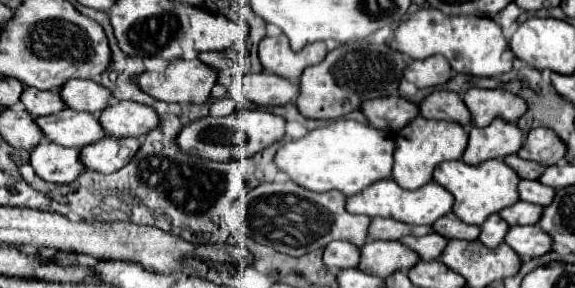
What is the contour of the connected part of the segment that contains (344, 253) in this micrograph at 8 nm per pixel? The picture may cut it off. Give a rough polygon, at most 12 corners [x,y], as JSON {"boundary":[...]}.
{"boundary":[[346,240],[324,248],[324,264],[330,270],[356,268],[358,246]]}

